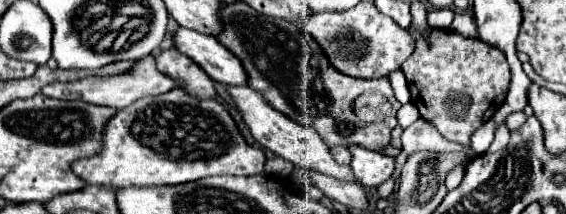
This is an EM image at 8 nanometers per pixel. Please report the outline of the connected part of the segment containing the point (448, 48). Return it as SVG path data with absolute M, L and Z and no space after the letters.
M414 25L406 31L416 37L414 53L400 67L408 81L410 101L444 139L468 145L470 135L484 125L506 99L510 85L506 55L480 39L462 37L460 33L448 33L436 27L428 27L428 35L418 33Z

